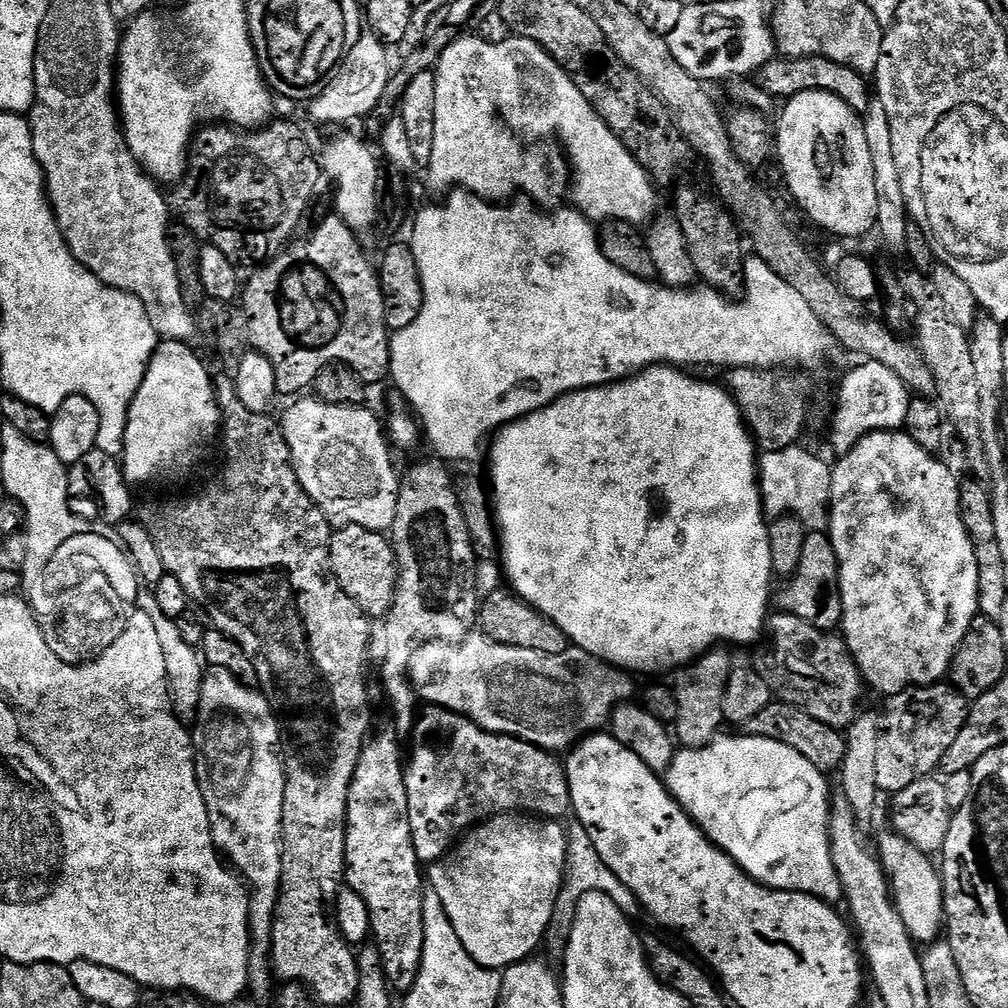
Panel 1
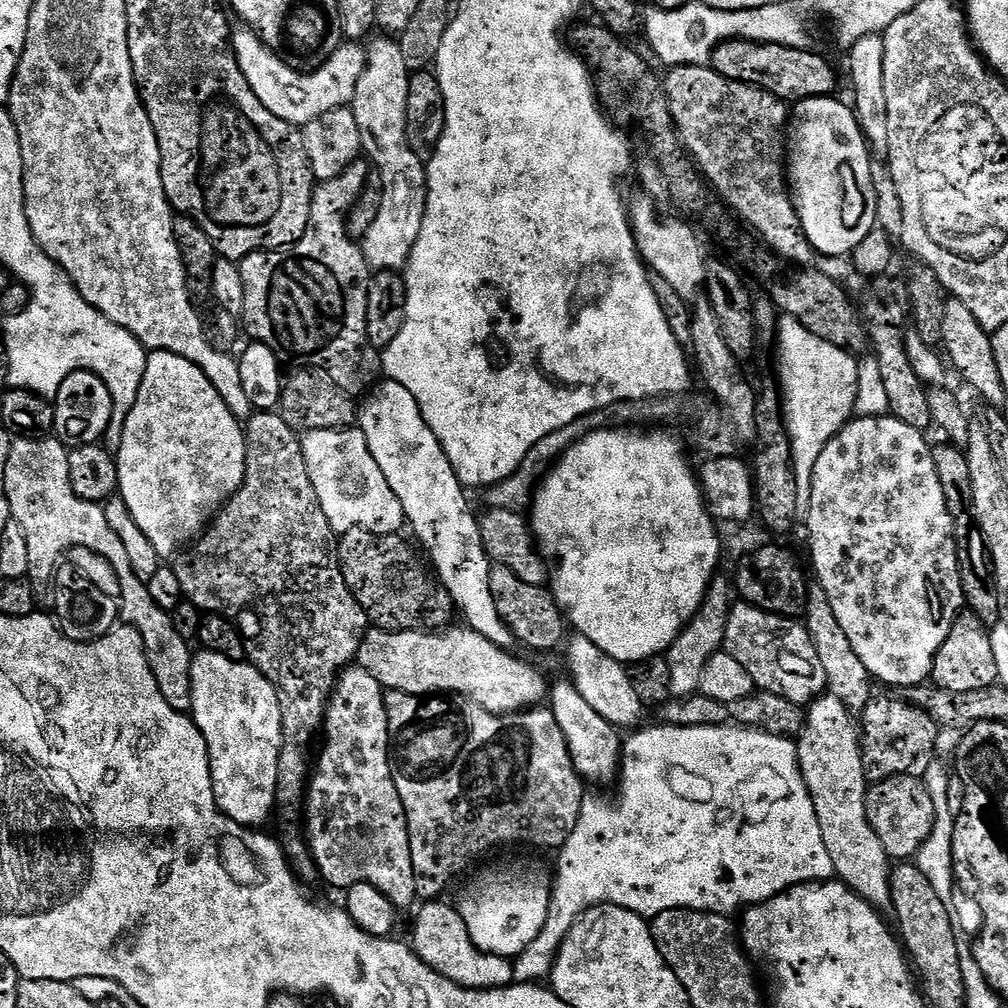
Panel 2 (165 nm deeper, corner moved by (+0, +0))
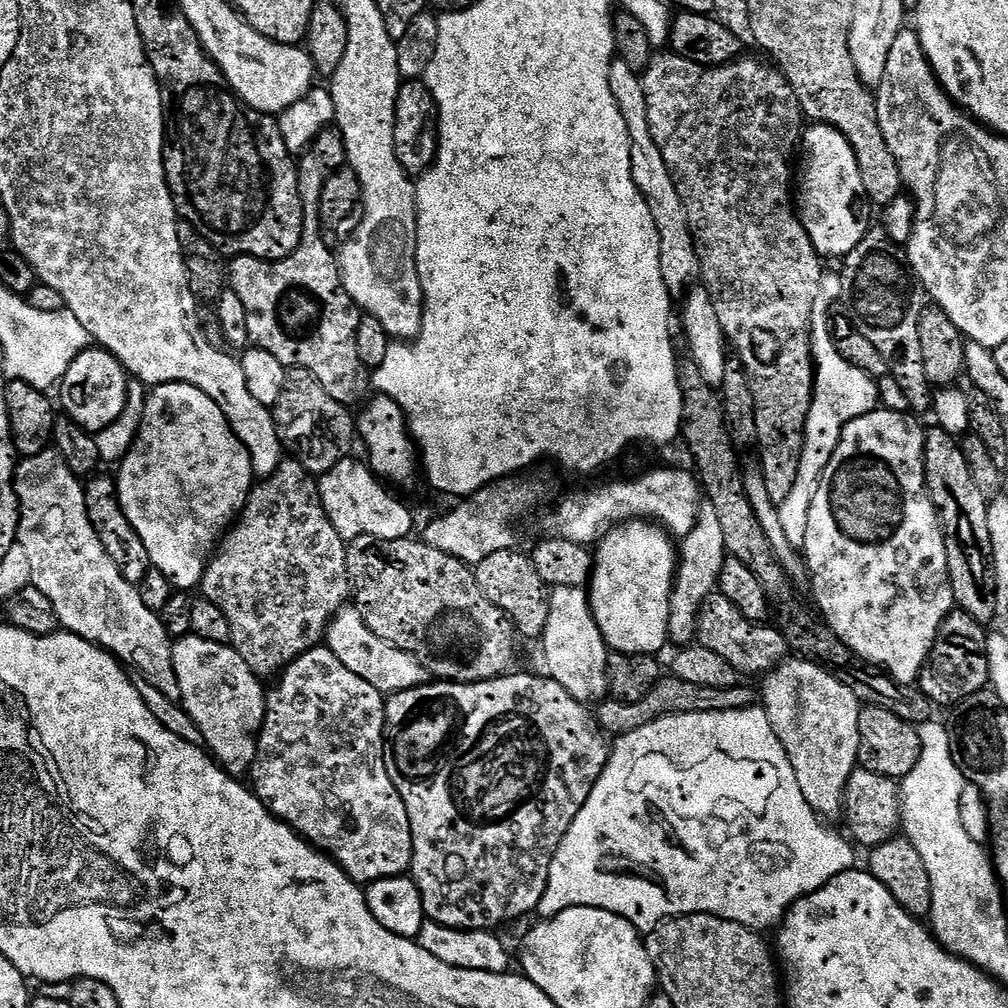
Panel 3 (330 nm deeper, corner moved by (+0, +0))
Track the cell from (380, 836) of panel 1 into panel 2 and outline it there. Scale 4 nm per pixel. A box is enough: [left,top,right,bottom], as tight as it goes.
[306,666,417,910]

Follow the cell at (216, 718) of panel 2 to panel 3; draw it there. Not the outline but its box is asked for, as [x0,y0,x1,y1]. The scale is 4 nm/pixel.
[172,635,266,777]

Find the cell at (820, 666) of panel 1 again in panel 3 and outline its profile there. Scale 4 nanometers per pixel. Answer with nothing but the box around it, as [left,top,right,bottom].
[696,594,790,677]

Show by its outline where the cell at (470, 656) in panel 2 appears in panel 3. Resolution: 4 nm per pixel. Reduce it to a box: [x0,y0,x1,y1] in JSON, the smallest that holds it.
[326,606,430,694]

